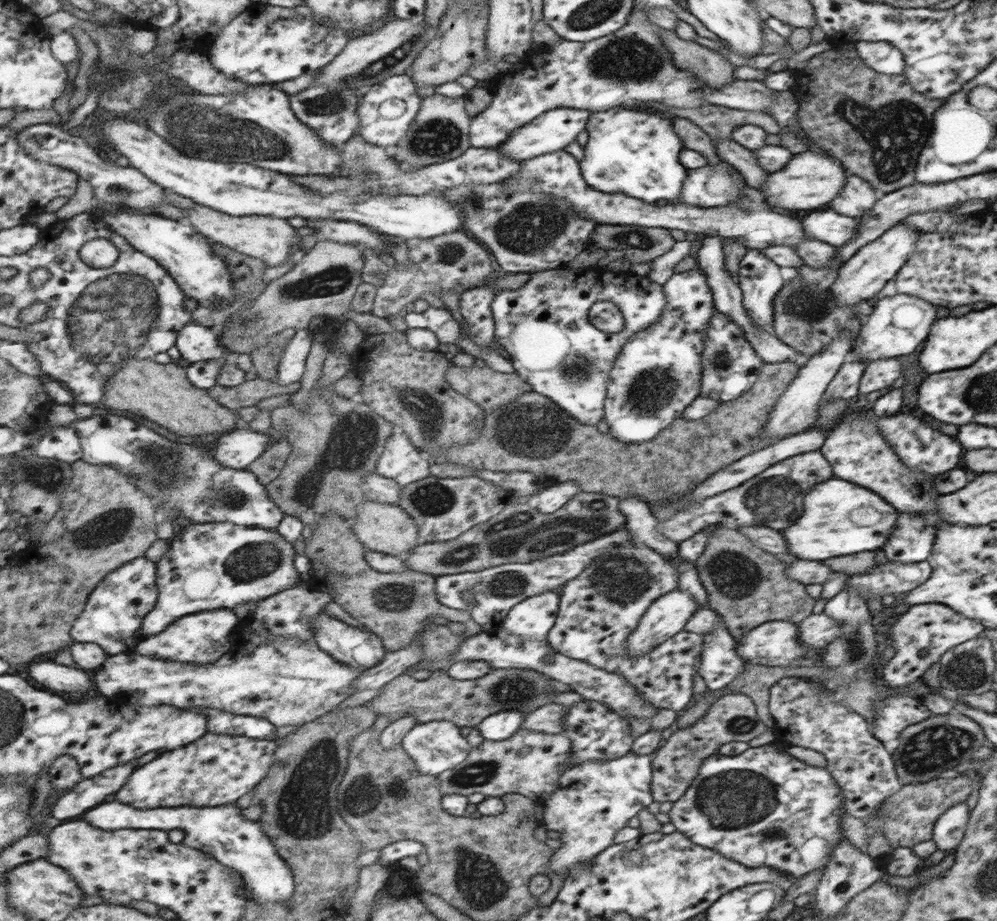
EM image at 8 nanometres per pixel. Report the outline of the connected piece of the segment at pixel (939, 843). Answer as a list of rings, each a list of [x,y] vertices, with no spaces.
[[[965,802],[952,804],[935,819],[930,839],[937,849],[953,852],[962,839],[967,821],[968,811]]]

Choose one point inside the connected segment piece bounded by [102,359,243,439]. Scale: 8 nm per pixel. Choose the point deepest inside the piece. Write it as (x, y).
(163, 393)

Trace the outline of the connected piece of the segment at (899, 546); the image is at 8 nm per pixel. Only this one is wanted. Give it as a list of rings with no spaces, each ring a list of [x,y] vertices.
[[[901,512],[899,526],[895,526],[895,534],[891,534],[891,542],[883,546],[883,552],[887,561],[902,564],[923,562],[933,552],[936,537],[935,524],[929,524],[927,517],[915,518],[915,514]]]

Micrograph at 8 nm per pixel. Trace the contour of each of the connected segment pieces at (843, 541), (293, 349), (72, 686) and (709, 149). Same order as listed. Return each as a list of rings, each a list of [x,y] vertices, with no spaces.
[[[837,477],[814,484],[803,498],[801,513],[792,524],[780,530],[779,534],[785,539],[786,552],[792,554],[795,559],[819,562],[827,560],[827,558],[863,551],[872,552],[881,548],[891,526],[895,524],[895,516],[897,516],[897,510],[891,508],[890,504],[885,502],[881,496],[874,494],[874,491]]]
[[[300,329],[287,346],[278,367],[277,381],[281,385],[297,385],[301,376],[305,374],[305,364],[311,352],[313,332],[309,329]]]
[[[53,659],[33,664],[31,676],[57,692],[83,692],[85,694],[96,688],[95,684],[91,684],[94,678],[89,678],[84,669],[65,668],[63,664],[57,664]]]
[[[674,117],[671,120],[671,129],[679,137],[681,143],[685,145],[685,148],[700,153],[701,156],[705,157],[707,165],[713,167],[713,165],[719,163],[711,137],[696,124],[685,118]]]

